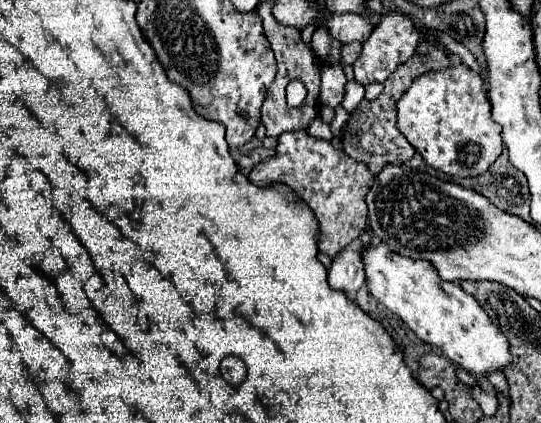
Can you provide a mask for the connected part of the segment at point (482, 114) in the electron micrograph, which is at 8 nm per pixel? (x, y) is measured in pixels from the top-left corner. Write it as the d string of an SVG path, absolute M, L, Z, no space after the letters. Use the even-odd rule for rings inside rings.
M463 64L419 76L397 102L397 128L429 166L449 176L481 176L503 150L501 126L491 118L483 80Z

